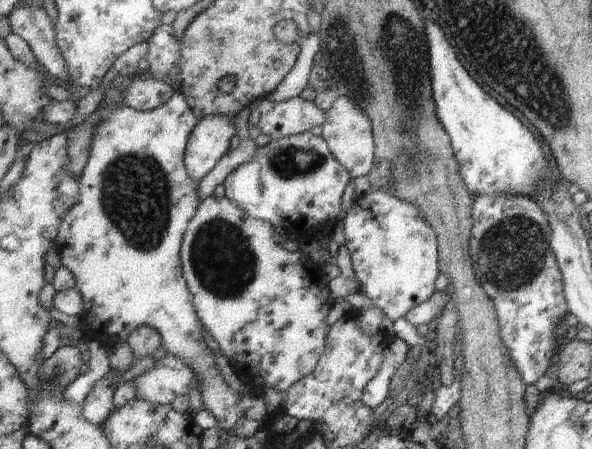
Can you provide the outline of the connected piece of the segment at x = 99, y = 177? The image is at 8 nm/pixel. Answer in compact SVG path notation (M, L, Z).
M177 91L167 104L151 111L140 111L127 105L115 106L113 112L99 122L97 134L93 136L91 156L80 177L79 200L63 218L55 248L62 267L69 268L78 278L75 288L84 299L83 341L96 339L110 346L128 342L135 328L157 328L162 335L164 349L195 368L201 382L204 407L213 412L218 427L232 432L243 418L266 425L270 415L266 402L258 393L253 391L243 398L223 380L213 352L203 338L205 327L198 318L194 297L183 273L183 240L202 203L199 184L191 178L186 167L187 144L199 121L181 91Z

